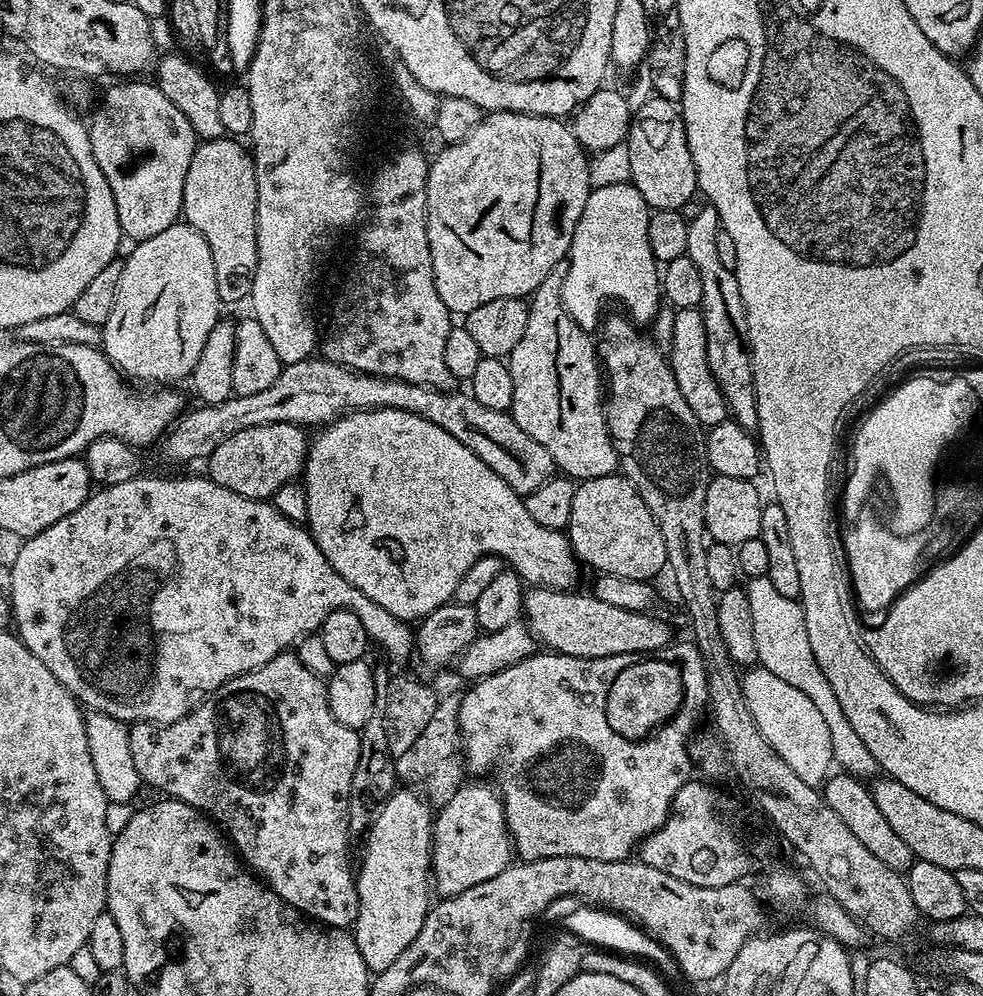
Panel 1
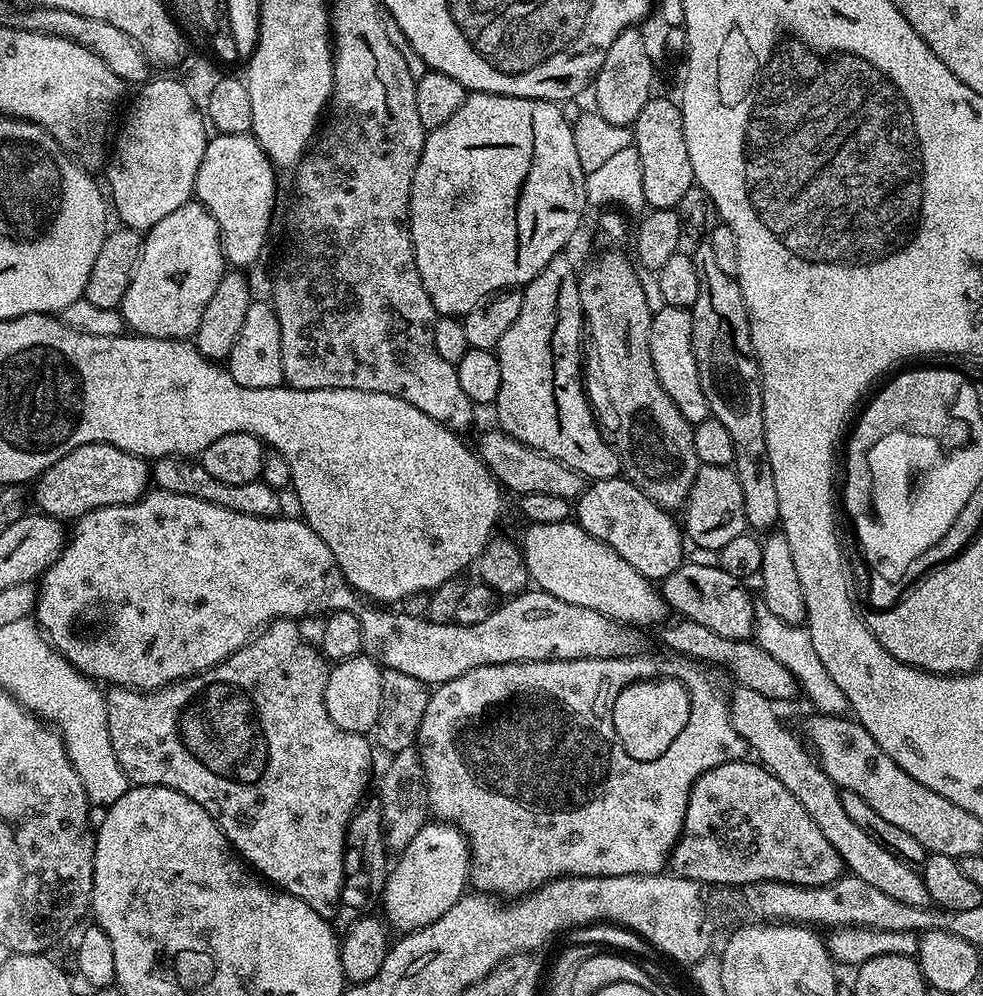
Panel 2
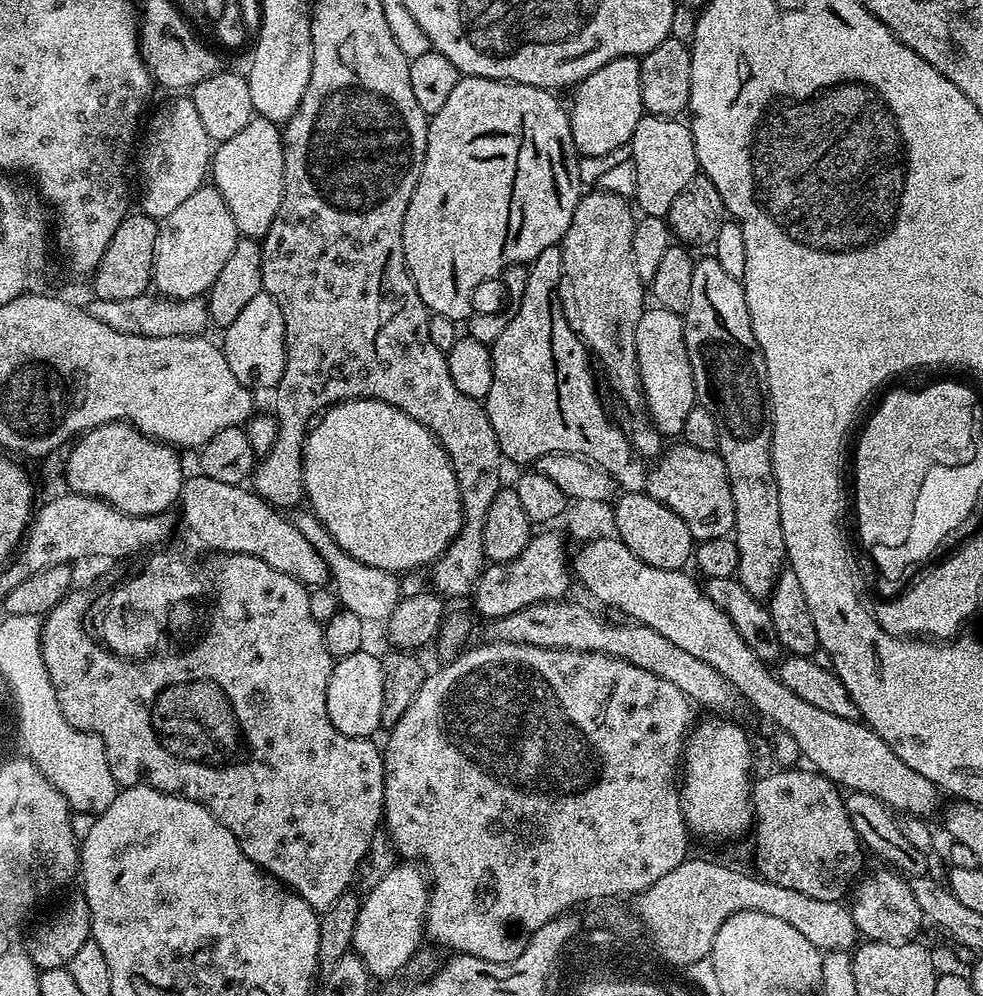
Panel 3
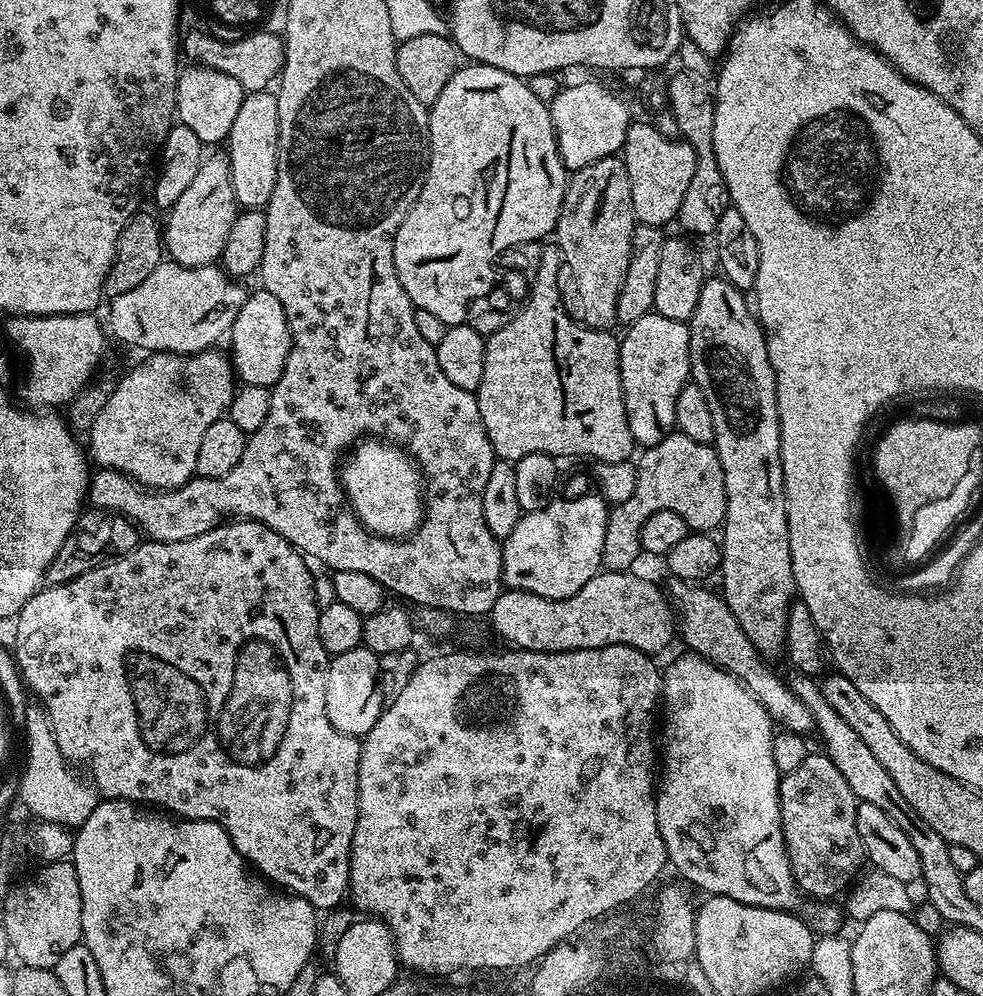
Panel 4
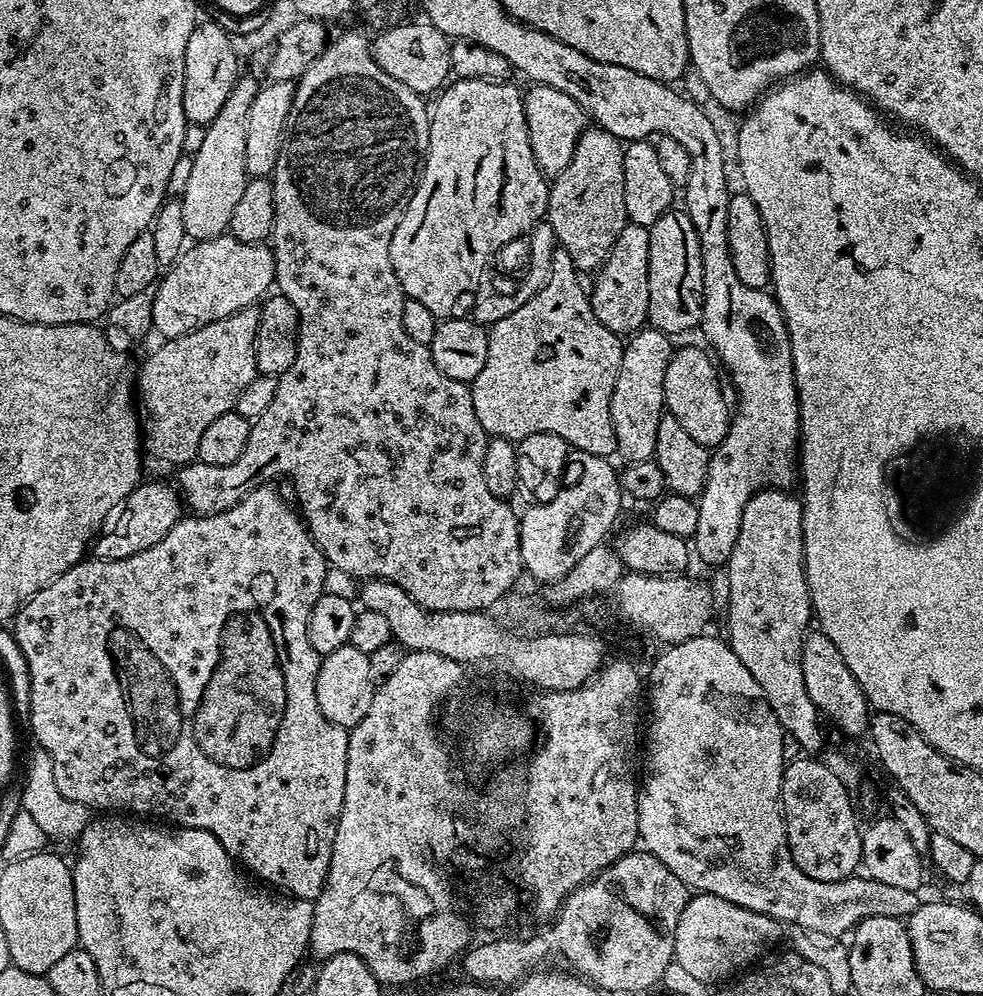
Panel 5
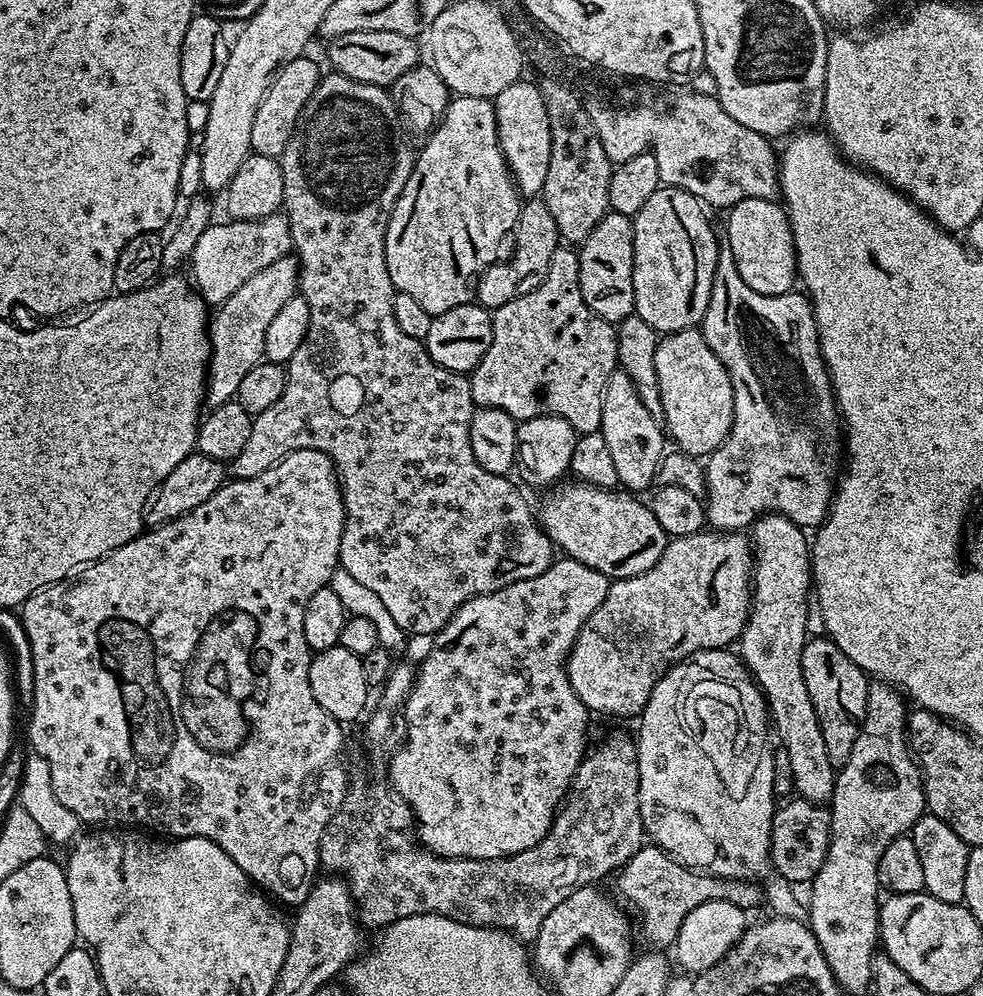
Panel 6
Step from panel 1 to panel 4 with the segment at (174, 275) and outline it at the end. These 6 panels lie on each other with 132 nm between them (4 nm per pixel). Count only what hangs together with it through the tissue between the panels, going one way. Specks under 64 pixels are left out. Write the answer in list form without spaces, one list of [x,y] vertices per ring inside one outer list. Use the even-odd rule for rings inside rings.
[[[227,155],[211,156],[201,163],[198,174],[194,174],[194,179],[182,193],[182,198],[174,202],[167,213],[168,224],[166,220],[162,228],[167,255],[175,263],[187,268],[216,264],[223,257],[226,238],[230,234],[230,226],[234,226],[238,211],[234,186],[230,182],[232,171]]]

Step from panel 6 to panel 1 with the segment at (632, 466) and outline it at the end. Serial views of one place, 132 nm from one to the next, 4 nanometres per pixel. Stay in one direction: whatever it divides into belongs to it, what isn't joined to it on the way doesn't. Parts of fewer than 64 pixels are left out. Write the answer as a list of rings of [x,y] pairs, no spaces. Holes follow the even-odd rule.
[[[677,308],[675,311],[673,345],[666,356],[668,366],[674,374],[674,382],[678,382],[678,390],[682,390],[682,398],[686,398],[686,406],[694,410],[694,418],[698,418],[701,426],[710,429],[729,419],[730,413],[706,358],[704,313],[699,308]]]

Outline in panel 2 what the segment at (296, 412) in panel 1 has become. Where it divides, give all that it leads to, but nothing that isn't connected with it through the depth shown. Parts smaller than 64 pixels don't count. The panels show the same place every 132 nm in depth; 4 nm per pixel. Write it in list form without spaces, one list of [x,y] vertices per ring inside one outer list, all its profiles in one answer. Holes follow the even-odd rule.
[[[492,426],[489,432],[481,434],[478,455],[484,467],[490,469],[493,476],[509,493],[516,492],[515,494],[520,496],[554,494],[558,498],[575,502],[579,500],[586,487],[586,478],[581,472],[575,472],[570,466],[558,462],[554,456],[547,456],[544,452],[518,442],[513,436],[508,436],[496,426]]]

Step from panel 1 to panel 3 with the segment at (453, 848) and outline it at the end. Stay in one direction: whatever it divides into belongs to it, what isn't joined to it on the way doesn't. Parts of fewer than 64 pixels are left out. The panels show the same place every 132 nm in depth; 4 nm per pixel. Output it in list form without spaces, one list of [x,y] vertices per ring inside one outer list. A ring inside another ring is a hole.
[[[400,862],[389,870],[378,886],[363,893],[358,923],[354,926],[352,951],[364,959],[369,977],[388,980],[403,968],[407,969],[417,952],[421,951],[429,887],[430,881],[419,863]]]

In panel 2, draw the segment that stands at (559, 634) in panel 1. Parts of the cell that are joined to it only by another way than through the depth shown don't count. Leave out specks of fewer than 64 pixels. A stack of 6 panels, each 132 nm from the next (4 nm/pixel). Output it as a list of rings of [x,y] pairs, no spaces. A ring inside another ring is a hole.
[[[685,618],[674,620],[665,623],[659,629],[661,642],[672,651],[669,653],[680,658],[703,662],[708,666],[721,664],[736,679],[735,683],[739,687],[755,690],[757,694],[762,694],[770,701],[781,702],[780,700],[792,700],[798,696],[798,685],[795,678],[782,665],[774,662],[774,658],[770,658],[770,654],[766,654],[751,639],[731,640],[720,637],[714,630],[707,629],[706,626],[699,625],[696,621]]]

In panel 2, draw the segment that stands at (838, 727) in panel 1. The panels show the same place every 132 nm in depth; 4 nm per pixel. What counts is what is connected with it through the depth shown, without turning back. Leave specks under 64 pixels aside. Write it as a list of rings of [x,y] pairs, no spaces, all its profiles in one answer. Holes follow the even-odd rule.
[[[760,606],[755,609],[754,642],[795,678],[799,691],[803,695],[804,692],[808,695],[808,700],[816,707],[813,709],[817,713],[826,716],[842,716],[849,711],[846,694],[838,690],[834,678],[830,678],[830,674],[826,674],[826,666],[822,666],[822,658],[814,654],[814,642],[810,642],[807,627],[782,622],[782,618],[770,614],[770,610]]]

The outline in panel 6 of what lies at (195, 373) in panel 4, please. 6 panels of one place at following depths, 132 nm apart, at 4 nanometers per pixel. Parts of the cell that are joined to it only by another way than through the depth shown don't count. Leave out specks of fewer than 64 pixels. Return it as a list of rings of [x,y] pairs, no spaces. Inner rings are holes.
[[[289,254],[278,258],[278,262],[270,262],[266,270],[253,274],[247,282],[242,282],[230,298],[226,298],[223,304],[215,309],[214,317],[210,322],[210,339],[212,342],[212,356],[208,359],[208,379],[206,381],[206,404],[209,409],[222,406],[227,400],[233,399],[239,393],[242,386],[242,378],[254,370],[264,360],[264,343],[266,342],[266,330],[270,322],[278,315],[278,310],[290,302],[292,296],[297,295],[300,286],[300,266],[295,255]]]

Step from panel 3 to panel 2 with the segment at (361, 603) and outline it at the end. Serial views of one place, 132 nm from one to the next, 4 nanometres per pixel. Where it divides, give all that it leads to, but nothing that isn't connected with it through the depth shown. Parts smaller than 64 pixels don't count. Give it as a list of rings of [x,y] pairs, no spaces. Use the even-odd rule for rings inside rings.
[[[164,456],[153,463],[150,476],[157,489],[168,493],[182,494],[202,498],[203,501],[214,502],[215,505],[226,506],[238,513],[250,514],[254,517],[274,517],[281,513],[281,493],[263,480],[250,483],[226,484],[218,482],[206,468],[190,458]]]

